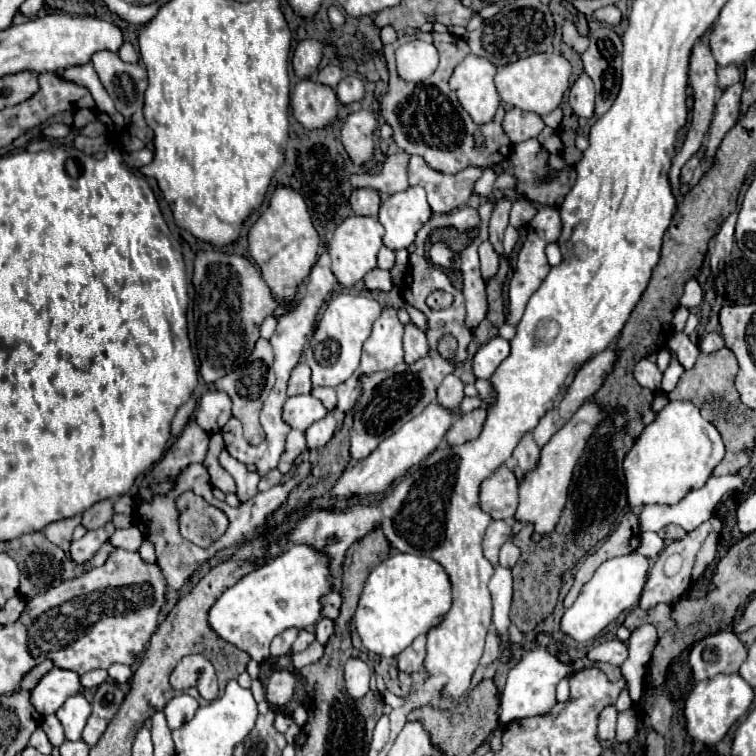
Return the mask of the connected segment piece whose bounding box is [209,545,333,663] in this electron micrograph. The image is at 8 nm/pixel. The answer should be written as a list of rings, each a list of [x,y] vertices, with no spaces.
[[[311,545],[291,547],[229,587],[211,607],[209,625],[221,639],[247,651],[261,663],[267,659],[269,643],[275,635],[289,627],[311,627],[321,619],[321,597],[333,587],[329,563],[331,559]]]

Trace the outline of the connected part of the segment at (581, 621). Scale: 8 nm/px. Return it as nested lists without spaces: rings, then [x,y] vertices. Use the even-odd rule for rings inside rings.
[[[637,551],[623,557],[613,557],[611,561],[599,565],[595,575],[583,585],[577,601],[561,617],[561,625],[559,625],[561,633],[577,643],[587,643],[595,639],[609,623],[613,623],[619,617],[621,611],[635,607],[639,603],[641,589],[647,579],[647,569],[649,569],[647,557],[639,555]]]

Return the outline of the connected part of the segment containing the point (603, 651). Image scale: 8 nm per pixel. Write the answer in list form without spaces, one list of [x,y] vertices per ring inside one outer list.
[[[611,639],[611,641],[599,643],[597,647],[593,647],[587,653],[587,657],[591,657],[593,661],[605,661],[611,665],[621,665],[627,659],[627,647],[619,639]]]

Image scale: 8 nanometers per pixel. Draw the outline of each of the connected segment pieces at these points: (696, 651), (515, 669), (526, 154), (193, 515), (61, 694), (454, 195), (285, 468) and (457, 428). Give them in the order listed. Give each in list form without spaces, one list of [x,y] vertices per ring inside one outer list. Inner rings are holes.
[[[721,631],[697,641],[689,653],[689,665],[697,681],[719,673],[737,673],[747,657],[747,649],[731,631]]]
[[[537,647],[529,651],[517,665],[511,667],[507,675],[507,685],[501,695],[501,713],[499,721],[501,723],[511,723],[517,719],[525,717],[537,717],[537,715],[547,715],[555,701],[555,687],[557,683],[571,673],[571,665],[561,663],[557,657],[553,657],[545,647]]]
[[[535,139],[521,141],[513,153],[523,153],[513,159],[513,177],[517,179],[517,193],[529,201],[561,207],[565,195],[575,183],[575,171],[555,171],[549,167],[549,153],[535,153]],[[549,179],[549,181],[545,181]]]
[[[187,491],[177,499],[181,519],[187,519],[187,539],[199,547],[209,547],[227,531],[227,517],[217,507],[211,507],[203,497]]]
[[[53,667],[51,673],[31,691],[31,701],[41,715],[53,715],[67,701],[67,697],[79,691],[83,691],[83,685],[77,673]]]
[[[413,155],[409,161],[409,183],[421,185],[427,191],[429,205],[437,215],[465,207],[471,197],[471,187],[479,177],[479,167],[467,167],[455,175],[445,175],[431,169],[419,155]]]
[[[293,429],[293,431],[287,435],[287,445],[285,445],[285,451],[283,451],[281,461],[279,461],[279,467],[277,467],[283,475],[289,473],[289,469],[291,469],[293,463],[295,463],[295,459],[297,459],[301,453],[307,451],[305,441],[303,431],[295,431],[295,429]]]
[[[479,407],[463,417],[459,417],[453,427],[447,431],[447,443],[449,445],[463,445],[465,441],[471,441],[471,439],[477,439],[481,429],[483,429],[483,423],[485,423],[485,417],[487,417],[487,409],[485,407]]]

